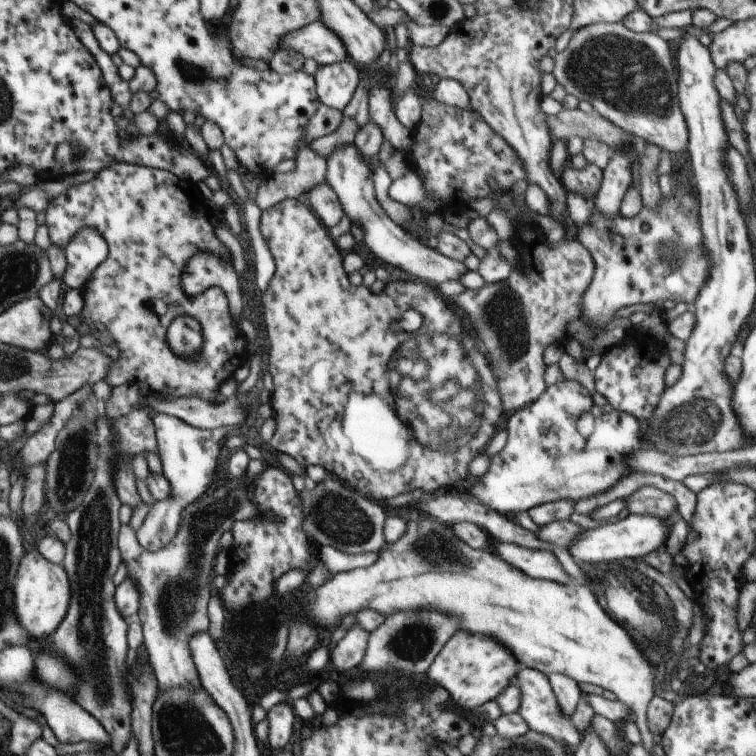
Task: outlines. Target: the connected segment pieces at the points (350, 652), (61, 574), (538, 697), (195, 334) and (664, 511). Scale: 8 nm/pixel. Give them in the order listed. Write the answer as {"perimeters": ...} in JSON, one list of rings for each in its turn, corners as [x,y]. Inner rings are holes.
{"perimeters":[[[[354,626],[352,630],[348,630],[348,634],[336,644],[336,648],[332,650],[330,658],[336,670],[346,670],[351,673],[362,660],[364,660],[364,648],[366,648],[366,640],[368,640],[368,632],[364,632],[362,628]]],[[[39,549],[27,553],[22,559],[16,585],[16,614],[20,624],[36,640],[53,638],[68,616],[74,590],[65,565],[48,560]]],[[[521,667],[513,683],[520,688],[520,708],[518,708],[518,711],[522,714],[522,718],[526,720],[529,730],[552,736],[552,738],[568,742],[570,745],[580,744],[582,736],[576,730],[572,716],[562,714],[561,704],[558,703],[557,695],[554,694],[547,675],[530,667]]],[[[184,316],[177,318],[169,330],[170,346],[174,354],[182,356],[182,360],[196,358],[202,348],[202,326],[196,318]]],[[[642,486],[632,496],[625,496],[626,508],[631,514],[652,514],[658,518],[672,517],[678,512],[676,498],[658,487]]]]}

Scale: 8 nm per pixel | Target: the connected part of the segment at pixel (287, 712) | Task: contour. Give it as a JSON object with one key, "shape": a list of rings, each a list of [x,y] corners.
{"shape":[[[276,704],[272,710],[268,710],[268,744],[274,750],[282,750],[290,742],[290,736],[294,732],[296,716],[288,704]]]}

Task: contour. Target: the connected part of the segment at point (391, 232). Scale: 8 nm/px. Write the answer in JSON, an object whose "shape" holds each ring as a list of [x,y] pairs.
{"shape":[[[350,142],[348,146],[340,146],[336,148],[330,156],[327,158],[327,178],[326,181],[333,187],[334,192],[336,192],[338,198],[341,200],[341,205],[344,214],[350,218],[350,222],[358,224],[364,232],[364,244],[366,248],[376,256],[380,258],[382,262],[394,266],[394,268],[400,268],[404,270],[406,274],[413,276],[413,280],[420,280],[420,282],[428,282],[433,285],[442,284],[443,282],[459,281],[466,274],[468,268],[464,262],[458,262],[458,260],[452,260],[444,254],[440,254],[437,249],[430,248],[426,244],[421,244],[416,238],[412,238],[411,233],[406,232],[402,227],[400,227],[396,222],[390,219],[390,216],[386,214],[386,211],[382,208],[375,195],[375,188],[373,182],[373,172],[370,168],[369,160],[364,160],[364,156],[360,154],[360,150],[356,148],[354,142]]]}

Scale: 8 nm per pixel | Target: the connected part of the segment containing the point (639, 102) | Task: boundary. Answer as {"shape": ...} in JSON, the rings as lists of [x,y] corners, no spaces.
{"shape":[[[622,22],[596,23],[574,31],[567,48],[556,52],[553,60],[550,83],[560,84],[568,90],[568,95],[576,96],[579,101],[588,100],[606,120],[610,120],[624,132],[660,146],[661,150],[668,150],[670,153],[688,150],[689,127],[686,126],[685,115],[682,114],[678,100],[681,76],[678,74],[676,59],[672,58],[668,41],[654,33],[629,30]]]}

